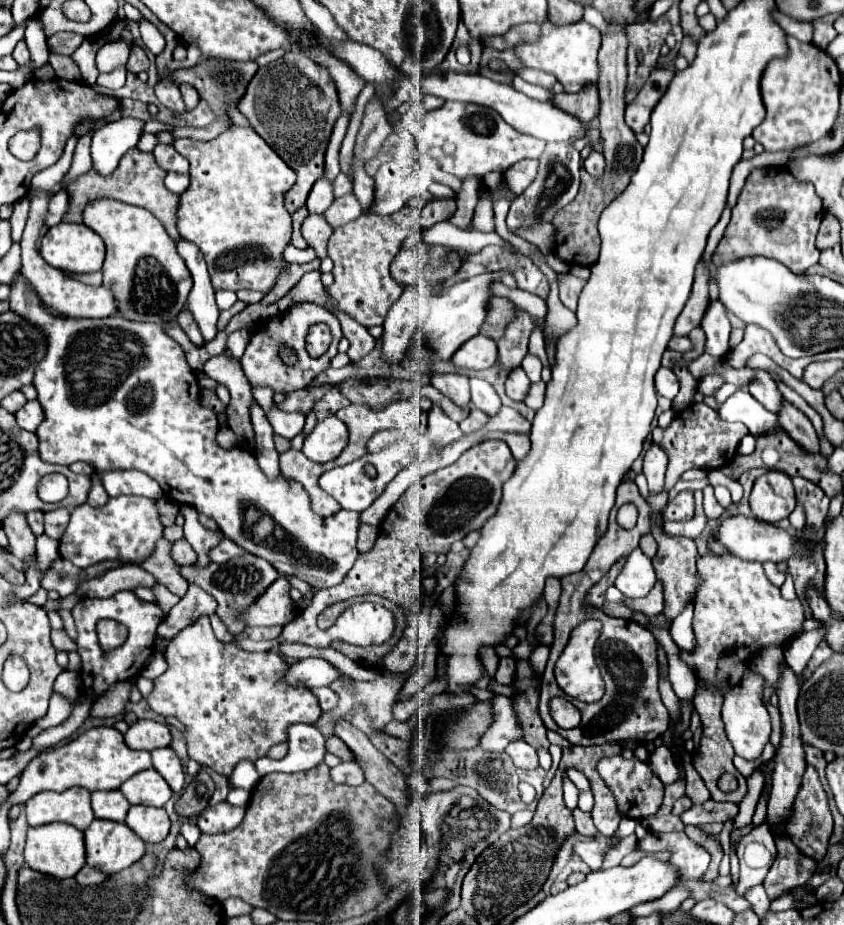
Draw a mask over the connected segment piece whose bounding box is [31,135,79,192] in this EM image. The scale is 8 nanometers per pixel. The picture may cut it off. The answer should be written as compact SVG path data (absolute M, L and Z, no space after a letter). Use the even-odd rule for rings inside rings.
M71 136L67 141L63 156L59 158L59 162L55 162L53 166L49 166L47 170L39 172L33 182L31 182L31 192L33 190L47 190L47 192L59 192L61 188L61 178L65 176L65 172L69 170L69 164L72 162L73 152L79 137Z

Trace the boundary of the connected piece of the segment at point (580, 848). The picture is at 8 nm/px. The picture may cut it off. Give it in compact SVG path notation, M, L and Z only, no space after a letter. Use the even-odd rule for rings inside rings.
M597 834L593 840L585 840L585 842L577 842L573 846L573 852L577 856L583 858L583 862L595 872L595 870L601 870L601 864L603 864L603 854L615 846L619 840L615 838L605 838L601 834Z

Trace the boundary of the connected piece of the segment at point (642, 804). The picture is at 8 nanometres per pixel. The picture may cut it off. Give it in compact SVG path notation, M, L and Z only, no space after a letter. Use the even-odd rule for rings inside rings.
M613 756L613 758L605 758L599 762L599 774L603 776L603 780L607 782L607 786L613 790L615 798L617 798L617 806L619 812L627 818L649 818L653 816L659 806L662 805L664 797L664 786L662 782L653 776L653 772L647 768L647 764L639 762L639 760L625 760L623 756Z

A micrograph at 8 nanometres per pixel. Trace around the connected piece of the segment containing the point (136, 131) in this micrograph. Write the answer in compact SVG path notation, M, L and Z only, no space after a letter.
M125 118L125 120L115 120L105 128L97 130L91 142L93 170L101 176L111 176L119 166L123 154L135 148L139 136L143 134L143 124L145 122L141 120Z

